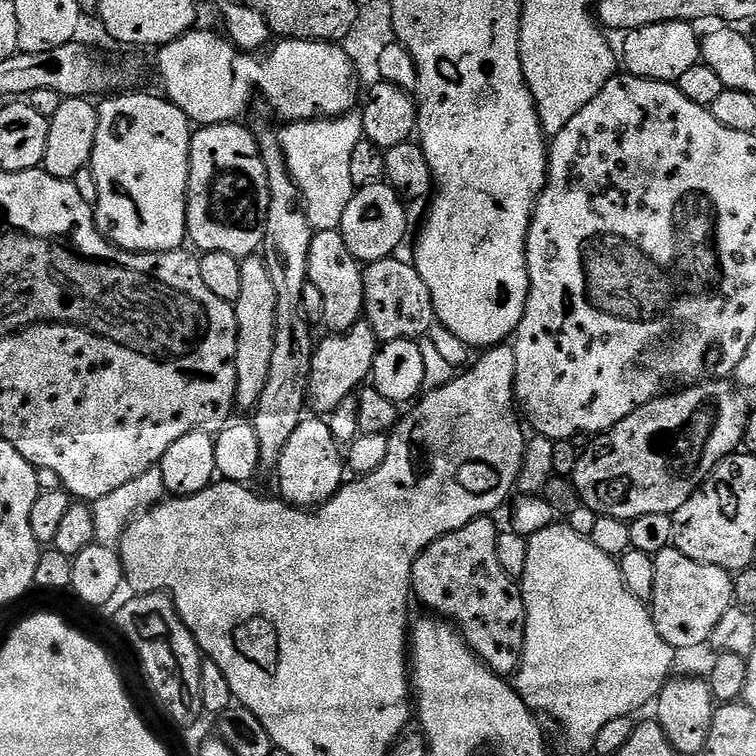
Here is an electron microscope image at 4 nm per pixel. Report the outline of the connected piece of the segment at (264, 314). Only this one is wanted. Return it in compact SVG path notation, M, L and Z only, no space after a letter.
M259 255L241 259L242 294L238 294L236 329L238 350L236 351L236 408L252 410L262 397L270 373L270 358L273 357L275 332L275 290L270 271Z

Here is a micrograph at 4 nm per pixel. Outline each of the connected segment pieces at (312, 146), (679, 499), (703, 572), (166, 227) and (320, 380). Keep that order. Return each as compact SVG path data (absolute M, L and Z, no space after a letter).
M353 110L346 112L342 116L330 116L323 120L293 120L283 125L284 129L278 132L281 148L285 154L286 166L289 167L289 172L292 175L293 182L296 183L297 190L302 197L303 210L306 218L309 220L309 225L316 232L335 232L339 229L342 222L342 214L346 214L346 206L350 206L350 198L353 192L356 191L358 185L350 178L350 157L354 154L354 146L358 146L358 142L364 139L364 118L359 111Z
M731 379L707 380L689 383L681 387L684 388L681 392L661 394L649 404L641 404L638 410L622 418L622 422L608 429L606 434L593 439L596 441L577 458L576 469L570 473L585 509L589 508L592 514L613 516L629 522L637 520L642 514L676 512L682 502L700 489L718 462L744 444L744 427L748 424L750 411L750 405L744 401L745 393Z
M671 546L656 553L654 557L654 594L650 601L650 611L658 634L673 648L696 648L699 644L707 645L712 638L714 626L722 619L722 614L733 607L733 573L694 562L686 558L678 549Z
M112 94L99 101L98 138L90 165L96 183L94 211L98 230L128 252L175 252L188 240L188 155L193 125L188 115L163 95Z
M361 322L353 326L349 332L338 332L325 335L325 340L315 345L312 353L312 373L309 376L307 390L307 403L316 414L328 414L332 412L348 395L355 393L371 377L372 363L378 351L378 341L372 328L366 322Z

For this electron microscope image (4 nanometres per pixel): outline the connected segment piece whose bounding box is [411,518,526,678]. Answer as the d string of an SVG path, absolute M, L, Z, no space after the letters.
M495 519L470 522L462 530L439 536L412 567L411 591L429 613L456 625L469 650L492 672L515 677L520 668L526 634L526 606L519 583L498 566Z

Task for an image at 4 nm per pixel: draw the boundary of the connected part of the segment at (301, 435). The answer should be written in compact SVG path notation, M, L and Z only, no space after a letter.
M304 418L294 434L286 441L280 460L275 466L274 475L280 479L279 495L288 504L305 510L322 505L339 490L346 480L346 456L336 445L336 436L327 424L327 419Z

